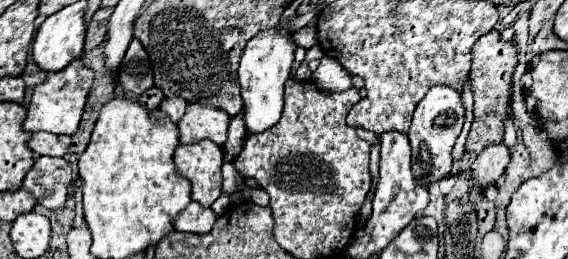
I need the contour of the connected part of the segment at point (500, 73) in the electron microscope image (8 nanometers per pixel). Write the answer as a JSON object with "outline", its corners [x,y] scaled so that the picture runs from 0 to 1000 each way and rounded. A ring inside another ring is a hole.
{"outline":[[[866,112],[849,135],[831,181],[831,274],[827,336],[835,367],[835,475],[820,537],[820,591],[845,591],[859,560],[884,552],[887,467],[894,459],[894,413],[901,405],[901,290],[912,251],[912,166],[908,151],[887,158],[880,120]]]}

